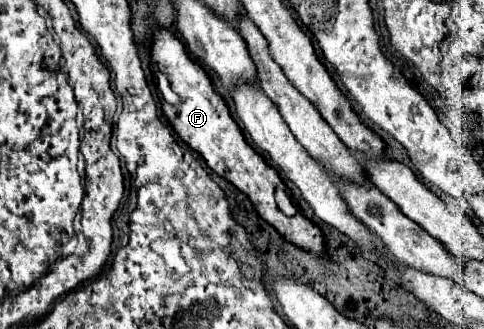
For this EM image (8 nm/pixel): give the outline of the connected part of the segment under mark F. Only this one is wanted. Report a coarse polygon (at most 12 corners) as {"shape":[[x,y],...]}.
{"shape":[[158,24],[151,56],[182,104],[176,134],[250,198],[286,240],[316,254],[322,232],[290,218],[274,168],[242,136],[208,72]]}

